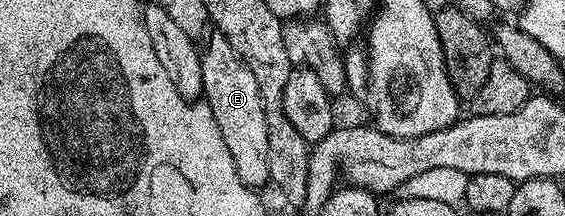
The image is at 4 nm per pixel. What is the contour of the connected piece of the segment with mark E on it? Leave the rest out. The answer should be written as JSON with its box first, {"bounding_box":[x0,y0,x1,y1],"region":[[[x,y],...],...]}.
{"bounding_box":[201,32,270,188],"region":[[[214,32],[205,39],[205,42],[206,50],[204,46],[201,51],[205,109],[209,117],[216,120],[220,136],[224,136],[224,144],[228,144],[228,152],[232,152],[232,164],[236,164],[236,172],[240,175],[243,187],[262,188],[262,185],[270,182],[270,173],[268,120],[264,120],[260,84],[256,84],[256,76],[252,76],[252,72],[236,52],[236,48],[228,44],[225,36]]]}

